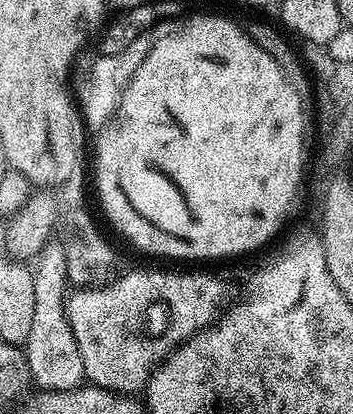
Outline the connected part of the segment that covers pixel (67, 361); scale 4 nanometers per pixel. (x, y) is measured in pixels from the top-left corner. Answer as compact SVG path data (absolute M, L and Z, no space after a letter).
M50 242L37 253L35 265L32 269L33 281L35 282L35 314L31 321L31 334L26 338L23 345L25 357L29 363L29 374L32 383L38 389L46 392L70 392L82 387L86 383L85 371L83 370L83 358L79 354L79 346L75 342L75 334L71 332L71 326L67 322L67 310L65 301L70 280L67 272L67 258L64 257L64 247L59 242Z

